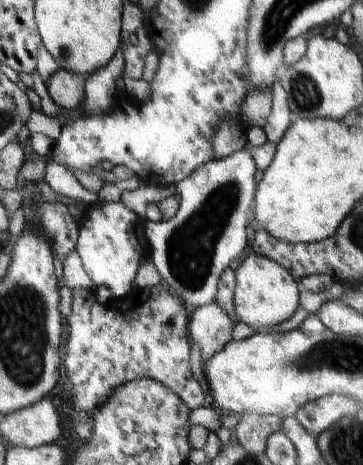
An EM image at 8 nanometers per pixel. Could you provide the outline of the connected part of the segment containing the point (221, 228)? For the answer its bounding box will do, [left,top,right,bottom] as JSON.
[144,149,257,310]

